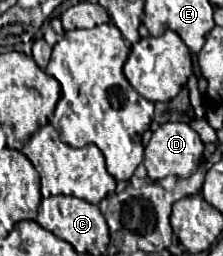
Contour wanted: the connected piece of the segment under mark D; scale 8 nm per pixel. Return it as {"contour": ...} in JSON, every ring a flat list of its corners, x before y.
{"contour":[[165,123,157,131,153,131,149,145,145,147,145,167,151,181,161,181,167,175,175,177,191,177,197,171,197,163,203,155,203,141,197,131,187,123]]}

